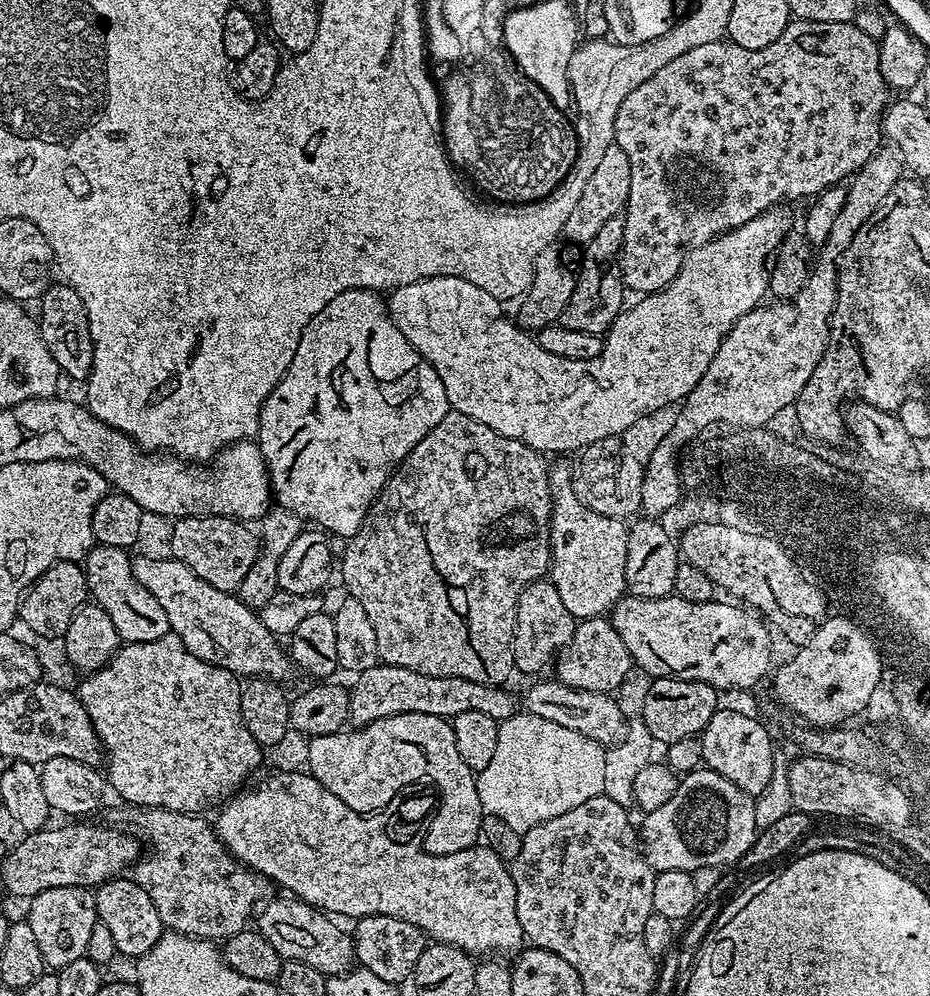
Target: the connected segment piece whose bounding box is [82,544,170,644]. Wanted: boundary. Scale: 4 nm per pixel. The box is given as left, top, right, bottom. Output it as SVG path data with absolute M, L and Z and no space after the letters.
M96 544L84 557L82 567L91 599L110 614L110 622L114 622L114 630L118 630L121 641L129 644L154 642L154 638L169 635L166 610L162 610L158 598L154 598L138 578L134 578L132 556L125 549Z

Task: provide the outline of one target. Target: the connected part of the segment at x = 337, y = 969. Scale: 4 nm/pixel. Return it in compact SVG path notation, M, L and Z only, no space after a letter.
M269 899L255 917L255 927L266 938L266 942L270 942L270 946L274 946L274 950L278 950L284 960L306 962L306 966L314 966L314 970L326 978L349 972L356 959L351 935L347 931L343 932L329 913L315 908L305 900L284 899L288 900Z

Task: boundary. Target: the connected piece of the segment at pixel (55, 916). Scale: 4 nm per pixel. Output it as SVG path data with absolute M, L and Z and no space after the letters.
M58 886L54 890L42 890L42 894L31 897L27 901L26 919L30 930L34 930L34 939L38 941L38 950L42 950L42 958L49 969L59 970L70 966L70 962L78 962L78 958L88 955L90 933L98 922L96 915L96 894L91 888L78 886Z

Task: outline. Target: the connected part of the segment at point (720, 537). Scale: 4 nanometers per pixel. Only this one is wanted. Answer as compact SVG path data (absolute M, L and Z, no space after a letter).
M698 522L678 536L678 547L687 563L698 566L698 570L702 570L717 589L724 591L725 588L732 595L729 597L759 613L792 646L805 644L816 632L816 625L829 615L829 601L824 589L815 583L812 585L809 574L796 571L788 557L768 540L756 539L732 531L732 528L709 527L705 522Z

